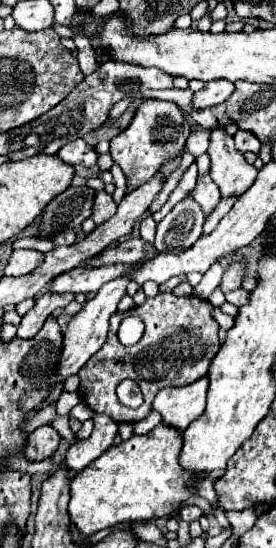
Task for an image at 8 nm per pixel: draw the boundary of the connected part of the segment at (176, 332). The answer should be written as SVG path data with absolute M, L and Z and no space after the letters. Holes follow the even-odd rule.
M158 294L154 298L146 298L142 306L136 306L128 312L116 312L110 318L110 332L104 346L92 356L88 366L80 368L80 388L78 394L94 412L110 416L114 422L138 422L148 416L148 404L158 390L166 386L186 386L206 376L212 358L216 356L218 342L218 324L212 318L212 304L208 300L200 300L196 296L178 298L174 294ZM126 316L138 316L146 324L146 332L142 340L134 346L122 346L118 342L116 330ZM122 378L132 378L142 394L144 404L140 408L122 406L116 398L116 386Z

